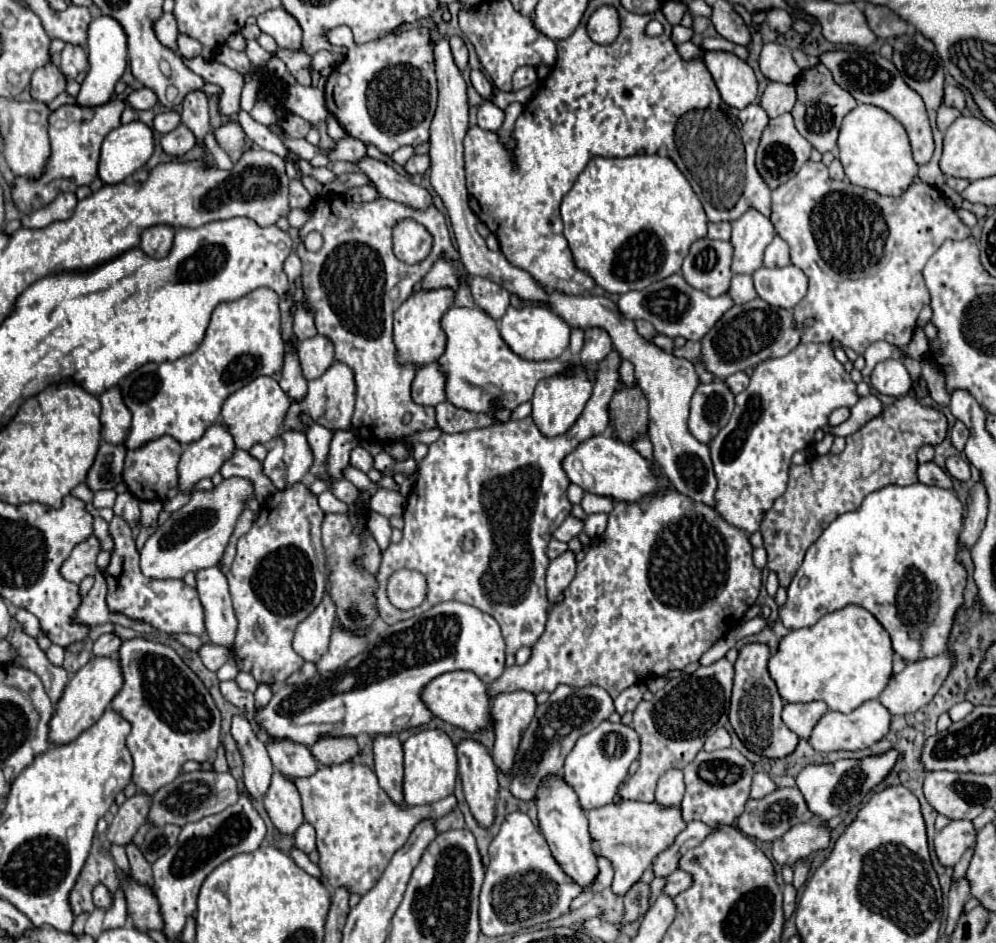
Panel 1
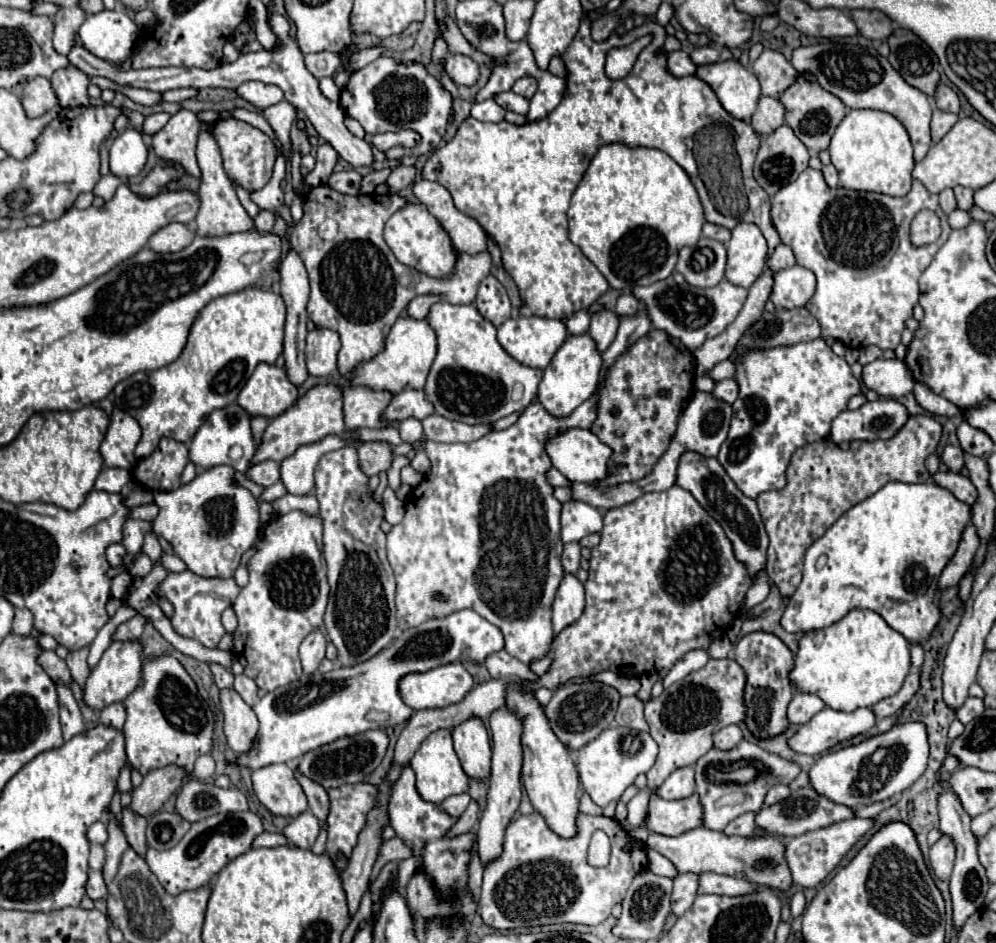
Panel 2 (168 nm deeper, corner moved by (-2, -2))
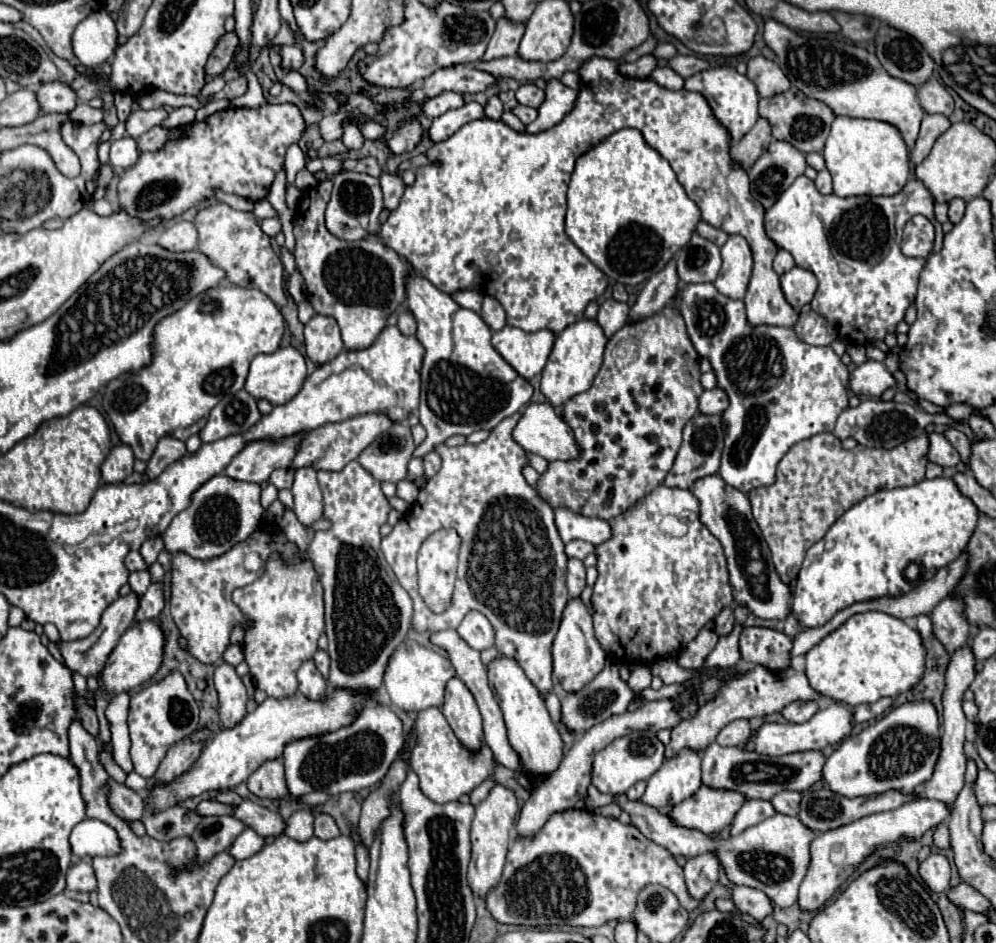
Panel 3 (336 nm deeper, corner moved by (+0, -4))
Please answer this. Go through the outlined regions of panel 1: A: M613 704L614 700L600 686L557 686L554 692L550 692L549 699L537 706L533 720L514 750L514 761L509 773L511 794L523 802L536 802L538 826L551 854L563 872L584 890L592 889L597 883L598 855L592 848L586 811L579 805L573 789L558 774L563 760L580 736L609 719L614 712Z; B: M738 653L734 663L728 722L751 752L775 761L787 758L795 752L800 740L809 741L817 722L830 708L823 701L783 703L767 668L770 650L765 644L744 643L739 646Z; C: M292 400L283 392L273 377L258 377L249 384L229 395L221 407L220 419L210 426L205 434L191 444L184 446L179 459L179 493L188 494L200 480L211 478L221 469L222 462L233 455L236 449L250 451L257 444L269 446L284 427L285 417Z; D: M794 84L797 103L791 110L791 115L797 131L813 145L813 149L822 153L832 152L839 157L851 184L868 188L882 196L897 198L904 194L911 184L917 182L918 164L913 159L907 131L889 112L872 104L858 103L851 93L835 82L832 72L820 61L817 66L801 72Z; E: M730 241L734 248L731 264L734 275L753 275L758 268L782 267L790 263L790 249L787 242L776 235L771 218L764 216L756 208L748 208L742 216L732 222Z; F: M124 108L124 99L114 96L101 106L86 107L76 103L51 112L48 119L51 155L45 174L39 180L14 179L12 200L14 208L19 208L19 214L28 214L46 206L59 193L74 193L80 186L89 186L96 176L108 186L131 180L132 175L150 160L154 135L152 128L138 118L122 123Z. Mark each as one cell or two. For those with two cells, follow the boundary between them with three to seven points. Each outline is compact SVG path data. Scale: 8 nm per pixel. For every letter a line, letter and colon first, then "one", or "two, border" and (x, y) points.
A: two, border (558, 775), (548, 775), (540, 783), (536, 791), (536, 801)
B: two, border (784, 703), (781, 711), (782, 721), (800, 739)
C: two, border (218, 420), (232, 438), (233, 445), (236, 448)
D: two, border (858, 103), (840, 125), (835, 153)
E: two, border (775, 234), (763, 250), (762, 266)
F: two, border (121, 122), (102, 140), (96, 171), (98, 175)

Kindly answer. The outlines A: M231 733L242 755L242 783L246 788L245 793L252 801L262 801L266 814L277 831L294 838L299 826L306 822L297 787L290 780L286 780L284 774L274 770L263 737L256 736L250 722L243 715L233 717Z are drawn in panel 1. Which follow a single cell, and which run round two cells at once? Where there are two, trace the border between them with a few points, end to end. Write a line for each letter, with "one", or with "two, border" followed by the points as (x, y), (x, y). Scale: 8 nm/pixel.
A: two, border (274, 770), (267, 792), (262, 800)

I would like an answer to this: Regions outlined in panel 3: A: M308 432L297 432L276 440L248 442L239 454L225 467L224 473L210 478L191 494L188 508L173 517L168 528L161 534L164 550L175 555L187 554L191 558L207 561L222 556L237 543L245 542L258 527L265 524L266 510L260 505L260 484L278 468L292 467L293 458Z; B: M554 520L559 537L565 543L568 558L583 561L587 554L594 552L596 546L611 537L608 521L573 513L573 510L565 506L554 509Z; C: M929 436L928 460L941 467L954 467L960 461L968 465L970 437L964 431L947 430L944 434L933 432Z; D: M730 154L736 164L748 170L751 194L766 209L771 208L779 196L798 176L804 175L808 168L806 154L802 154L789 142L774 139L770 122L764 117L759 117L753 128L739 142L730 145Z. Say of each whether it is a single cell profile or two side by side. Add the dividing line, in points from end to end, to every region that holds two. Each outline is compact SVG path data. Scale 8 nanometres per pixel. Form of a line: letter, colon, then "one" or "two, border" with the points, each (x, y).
A: two, border (224, 472), (235, 480), (253, 481), (259, 484)
B: two, border (565, 544), (572, 539), (578, 538), (589, 541), (595, 547)
C: two, border (944, 434), (944, 437), (956, 451), (960, 460)
D: two, border (773, 138), (765, 151), (748, 170)

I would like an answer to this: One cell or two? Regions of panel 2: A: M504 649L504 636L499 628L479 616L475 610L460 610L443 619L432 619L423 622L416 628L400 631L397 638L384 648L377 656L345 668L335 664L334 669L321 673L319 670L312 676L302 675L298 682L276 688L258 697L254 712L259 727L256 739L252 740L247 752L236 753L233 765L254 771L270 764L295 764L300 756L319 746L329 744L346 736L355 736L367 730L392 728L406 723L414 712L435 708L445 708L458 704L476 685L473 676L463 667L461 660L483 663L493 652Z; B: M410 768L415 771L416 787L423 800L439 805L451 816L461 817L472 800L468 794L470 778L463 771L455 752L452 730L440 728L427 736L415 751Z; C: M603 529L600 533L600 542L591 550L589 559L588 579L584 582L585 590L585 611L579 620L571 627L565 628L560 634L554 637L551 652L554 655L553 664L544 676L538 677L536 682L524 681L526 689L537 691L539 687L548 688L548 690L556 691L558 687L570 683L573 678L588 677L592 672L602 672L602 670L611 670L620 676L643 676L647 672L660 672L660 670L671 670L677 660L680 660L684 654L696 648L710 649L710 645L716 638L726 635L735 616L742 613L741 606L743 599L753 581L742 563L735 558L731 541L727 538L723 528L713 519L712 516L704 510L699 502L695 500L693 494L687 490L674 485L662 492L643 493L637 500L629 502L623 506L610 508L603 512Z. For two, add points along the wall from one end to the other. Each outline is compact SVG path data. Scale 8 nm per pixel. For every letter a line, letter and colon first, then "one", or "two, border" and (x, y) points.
A: two, border (459, 661), (442, 663), (425, 671), (408, 672), (398, 680), (400, 698), (414, 711)
B: two, border (467, 793), (450, 795), (437, 804)
C: one

